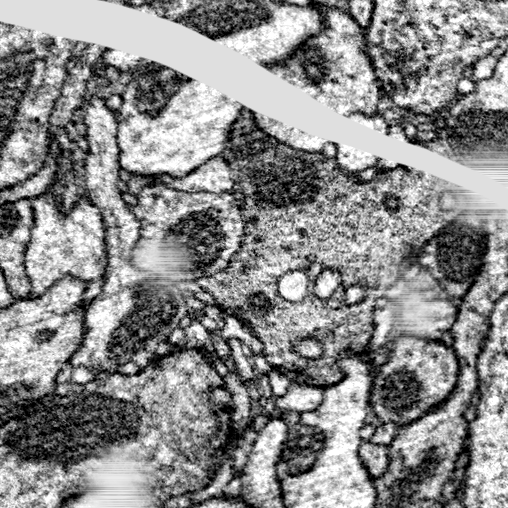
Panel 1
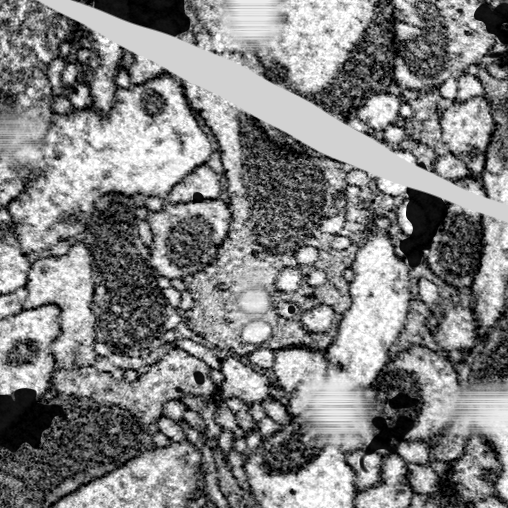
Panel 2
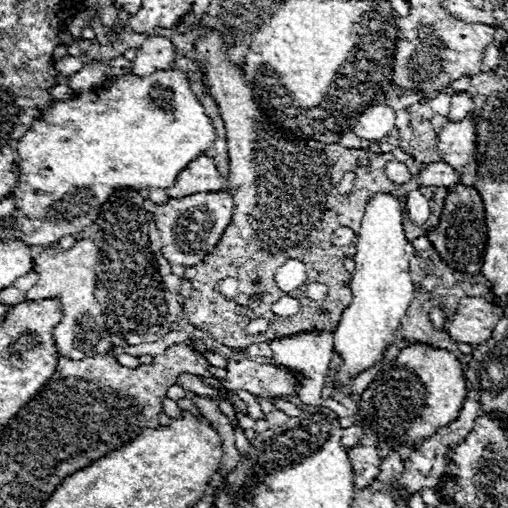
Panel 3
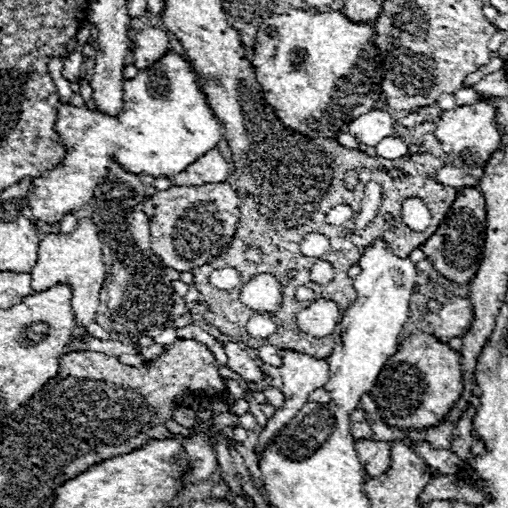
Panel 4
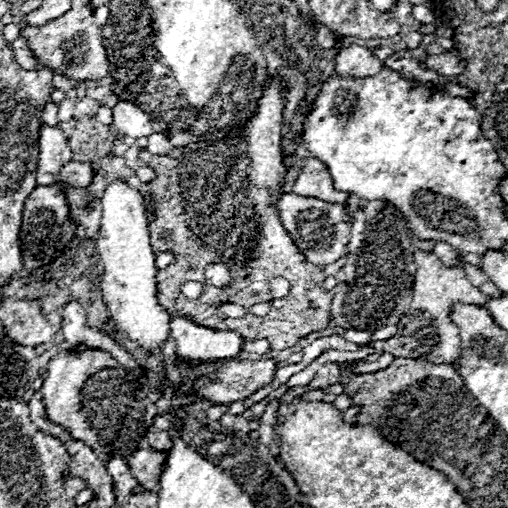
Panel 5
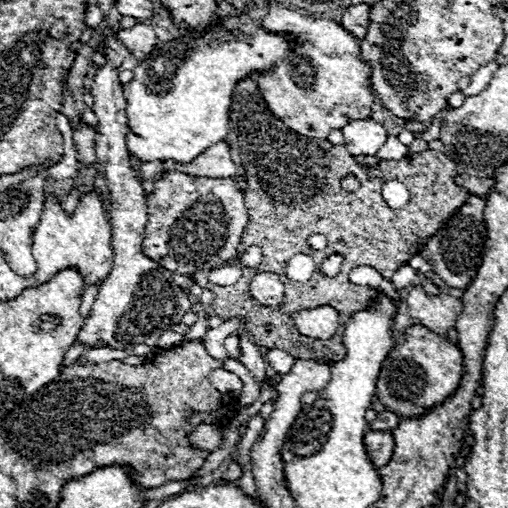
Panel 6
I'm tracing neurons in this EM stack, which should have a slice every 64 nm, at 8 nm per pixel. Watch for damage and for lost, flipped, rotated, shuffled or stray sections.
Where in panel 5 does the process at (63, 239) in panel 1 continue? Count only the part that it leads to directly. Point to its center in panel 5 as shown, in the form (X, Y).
(426, 333)

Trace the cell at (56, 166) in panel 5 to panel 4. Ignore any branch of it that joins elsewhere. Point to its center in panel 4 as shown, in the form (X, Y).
(470, 135)

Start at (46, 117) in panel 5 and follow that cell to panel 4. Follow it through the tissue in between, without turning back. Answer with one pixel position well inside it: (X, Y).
(467, 95)

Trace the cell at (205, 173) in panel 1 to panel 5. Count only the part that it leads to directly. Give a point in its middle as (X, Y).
(313, 180)

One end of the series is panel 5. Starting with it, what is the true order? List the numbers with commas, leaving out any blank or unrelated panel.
5, 3, 2, 4, 6, 1

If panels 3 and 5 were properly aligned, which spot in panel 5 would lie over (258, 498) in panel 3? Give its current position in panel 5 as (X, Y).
(249, 498)

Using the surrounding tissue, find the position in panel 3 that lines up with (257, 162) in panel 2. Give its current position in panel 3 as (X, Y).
(264, 147)

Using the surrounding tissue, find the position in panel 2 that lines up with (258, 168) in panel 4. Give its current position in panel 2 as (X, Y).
(251, 182)

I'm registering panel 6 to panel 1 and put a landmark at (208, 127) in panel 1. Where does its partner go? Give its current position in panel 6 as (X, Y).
(216, 108)

